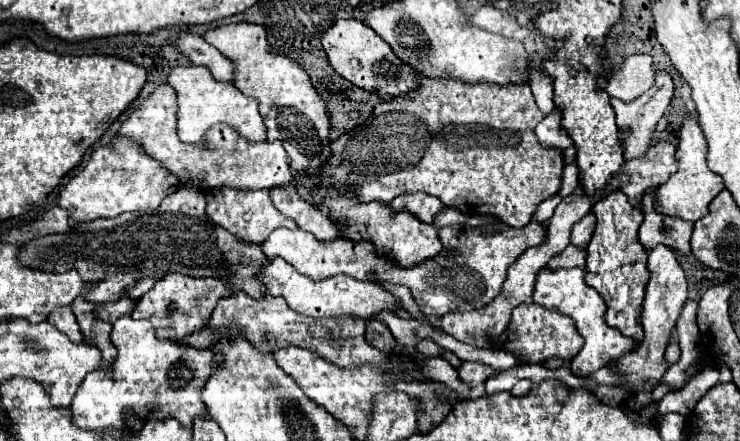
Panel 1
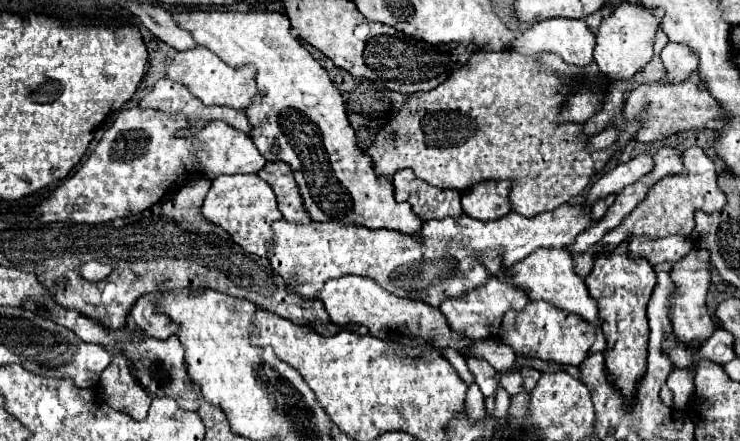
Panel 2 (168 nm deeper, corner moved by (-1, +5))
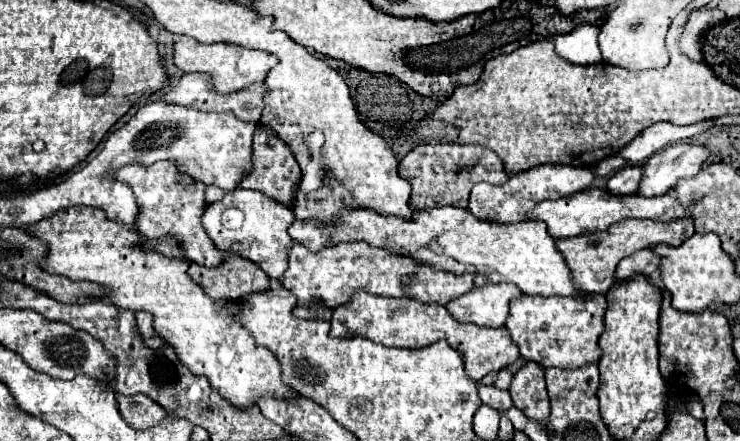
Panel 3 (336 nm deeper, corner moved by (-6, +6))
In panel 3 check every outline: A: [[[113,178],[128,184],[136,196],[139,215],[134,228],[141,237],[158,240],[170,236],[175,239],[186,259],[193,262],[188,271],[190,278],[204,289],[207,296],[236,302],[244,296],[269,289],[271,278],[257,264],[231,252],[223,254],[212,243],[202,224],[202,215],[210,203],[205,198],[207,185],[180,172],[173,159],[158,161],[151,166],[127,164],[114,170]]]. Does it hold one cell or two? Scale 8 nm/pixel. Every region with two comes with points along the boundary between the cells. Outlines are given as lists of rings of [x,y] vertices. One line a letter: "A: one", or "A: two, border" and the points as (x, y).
A: two, border (224, 254), (225, 259), (216, 267), (206, 267), (193, 263)

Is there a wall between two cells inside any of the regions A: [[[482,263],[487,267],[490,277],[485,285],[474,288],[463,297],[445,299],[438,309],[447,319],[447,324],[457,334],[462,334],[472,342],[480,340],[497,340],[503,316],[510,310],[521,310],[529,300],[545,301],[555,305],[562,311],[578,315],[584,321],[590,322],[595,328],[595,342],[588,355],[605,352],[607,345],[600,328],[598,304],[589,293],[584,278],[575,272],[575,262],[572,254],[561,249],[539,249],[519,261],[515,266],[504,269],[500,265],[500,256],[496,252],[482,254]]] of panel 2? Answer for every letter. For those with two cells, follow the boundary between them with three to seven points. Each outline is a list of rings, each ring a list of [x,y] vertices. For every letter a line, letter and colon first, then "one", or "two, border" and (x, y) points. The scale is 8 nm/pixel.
A: two, border (494, 277), (509, 278), (530, 299)

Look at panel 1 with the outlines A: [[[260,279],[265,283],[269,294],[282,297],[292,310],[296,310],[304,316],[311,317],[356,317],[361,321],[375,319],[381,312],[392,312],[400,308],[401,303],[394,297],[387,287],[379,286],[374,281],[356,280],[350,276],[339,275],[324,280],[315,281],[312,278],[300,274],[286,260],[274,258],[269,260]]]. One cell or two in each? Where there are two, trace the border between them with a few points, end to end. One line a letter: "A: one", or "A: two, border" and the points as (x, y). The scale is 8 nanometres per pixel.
A: one

